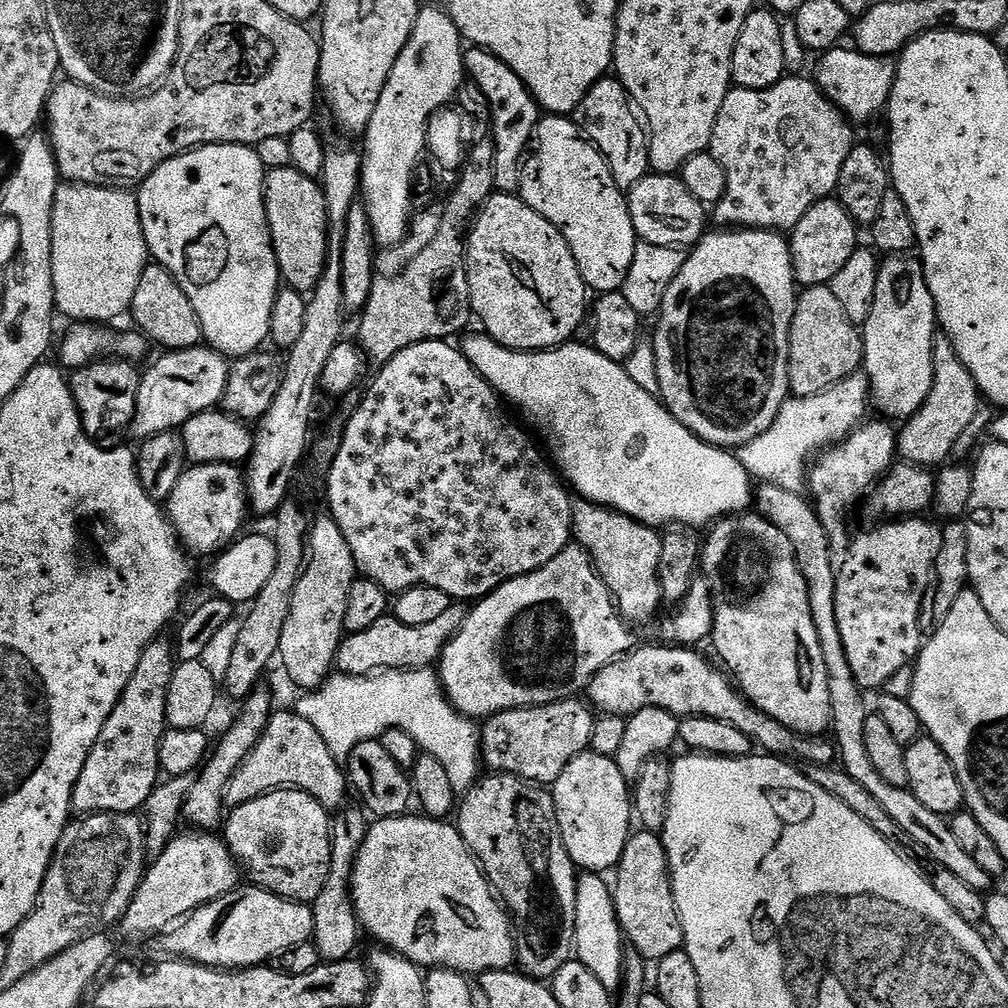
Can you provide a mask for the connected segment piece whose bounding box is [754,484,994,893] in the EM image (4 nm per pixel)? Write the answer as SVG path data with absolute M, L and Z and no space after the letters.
M763 484L757 487L754 494L754 506L759 515L777 526L786 540L790 542L791 550L798 562L799 570L806 580L807 596L810 598L811 617L818 633L818 642L822 649L822 660L826 665L827 686L830 691L831 706L831 733L834 746L837 750L839 765L850 778L861 783L870 791L874 800L882 806L882 810L893 819L895 823L910 838L916 842L917 847L926 850L925 855L940 864L946 870L951 870L962 882L972 886L980 893L989 891L994 884L993 877L974 861L955 840L951 825L941 816L934 814L914 797L911 791L905 788L890 786L888 782L874 769L870 756L866 752L865 720L870 715L869 708L863 698L864 692L853 676L853 670L846 659L842 638L838 631L837 606L834 605L834 590L836 589L836 572L834 556L830 554L830 537L821 526L813 505L801 494L782 490L773 484Z

